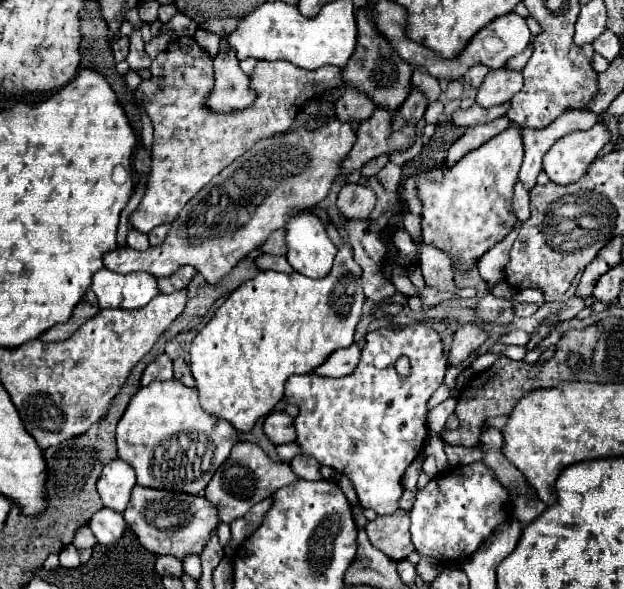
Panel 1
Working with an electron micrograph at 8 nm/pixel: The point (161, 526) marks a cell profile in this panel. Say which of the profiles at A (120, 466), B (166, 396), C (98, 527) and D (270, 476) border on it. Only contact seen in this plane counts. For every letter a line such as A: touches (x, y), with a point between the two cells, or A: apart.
A: touches (129, 498)
B: touches (167, 489)
C: touches (124, 519)
D: touches (214, 506)

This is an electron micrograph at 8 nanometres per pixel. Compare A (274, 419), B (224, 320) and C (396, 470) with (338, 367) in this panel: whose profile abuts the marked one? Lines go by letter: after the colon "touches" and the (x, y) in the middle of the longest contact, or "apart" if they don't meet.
A: apart
B: touches (331, 354)
C: touches (342, 375)

